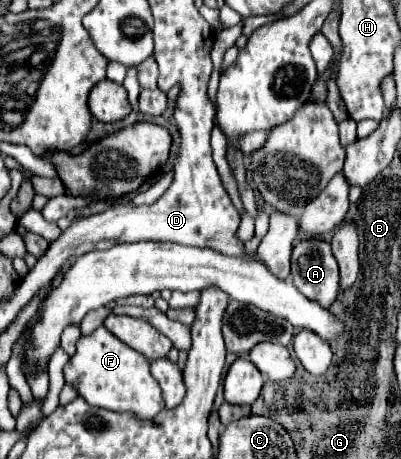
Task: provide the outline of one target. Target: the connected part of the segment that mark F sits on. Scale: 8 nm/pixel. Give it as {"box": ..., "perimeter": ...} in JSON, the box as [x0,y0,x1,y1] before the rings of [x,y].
{"box":[64,327,166,419],"perimeter":[[[98,327],[94,333],[80,337],[76,347],[76,355],[64,365],[64,379],[74,385],[92,407],[132,413],[136,419],[154,419],[166,407],[160,385],[150,373],[150,361],[124,345],[110,331]]]}

